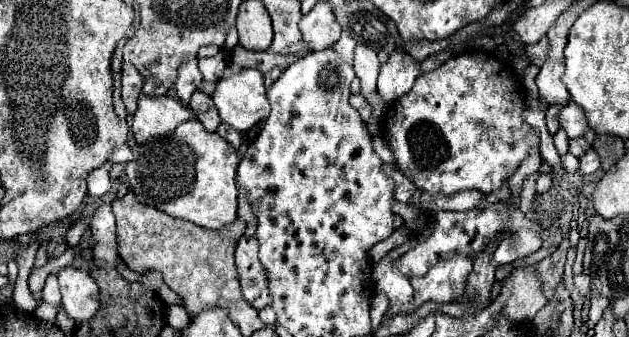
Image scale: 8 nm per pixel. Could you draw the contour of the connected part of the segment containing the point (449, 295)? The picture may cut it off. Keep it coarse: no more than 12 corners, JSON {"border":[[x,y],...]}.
{"border":[[453,255],[413,277],[415,309],[459,301],[473,261]]}

